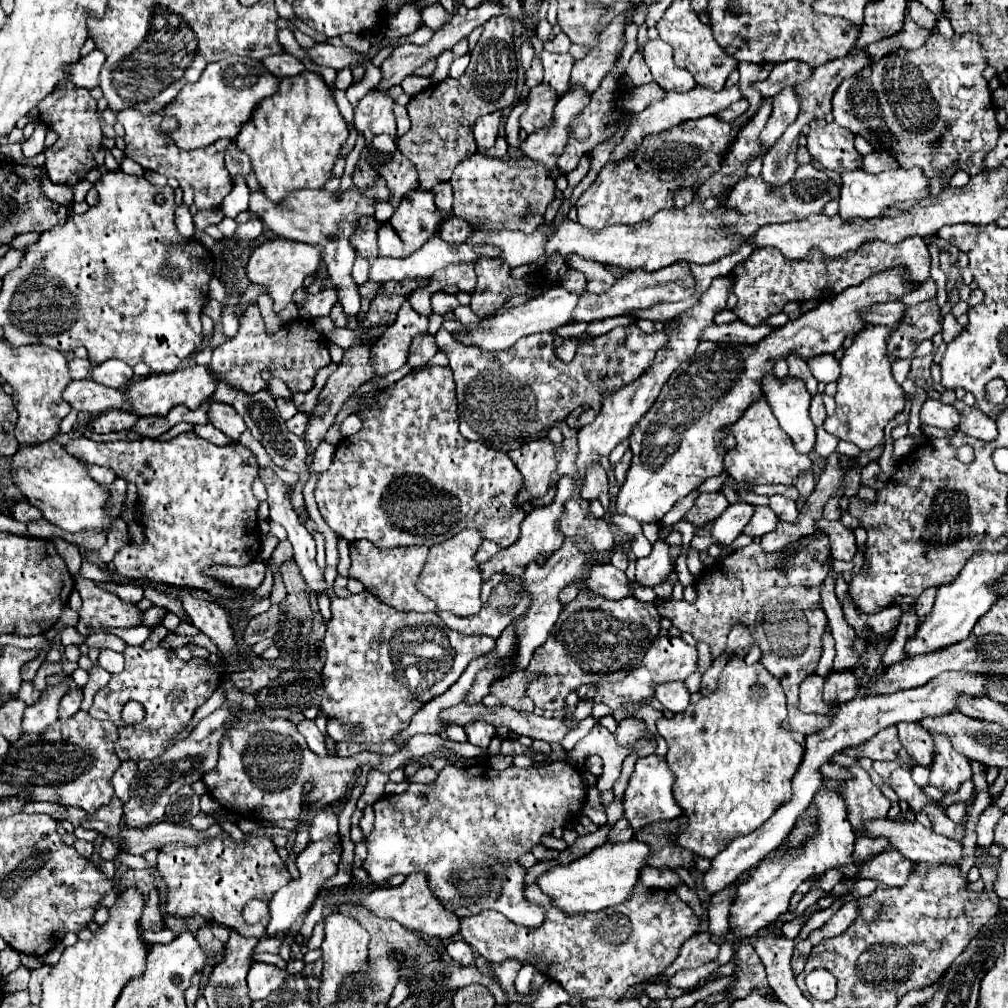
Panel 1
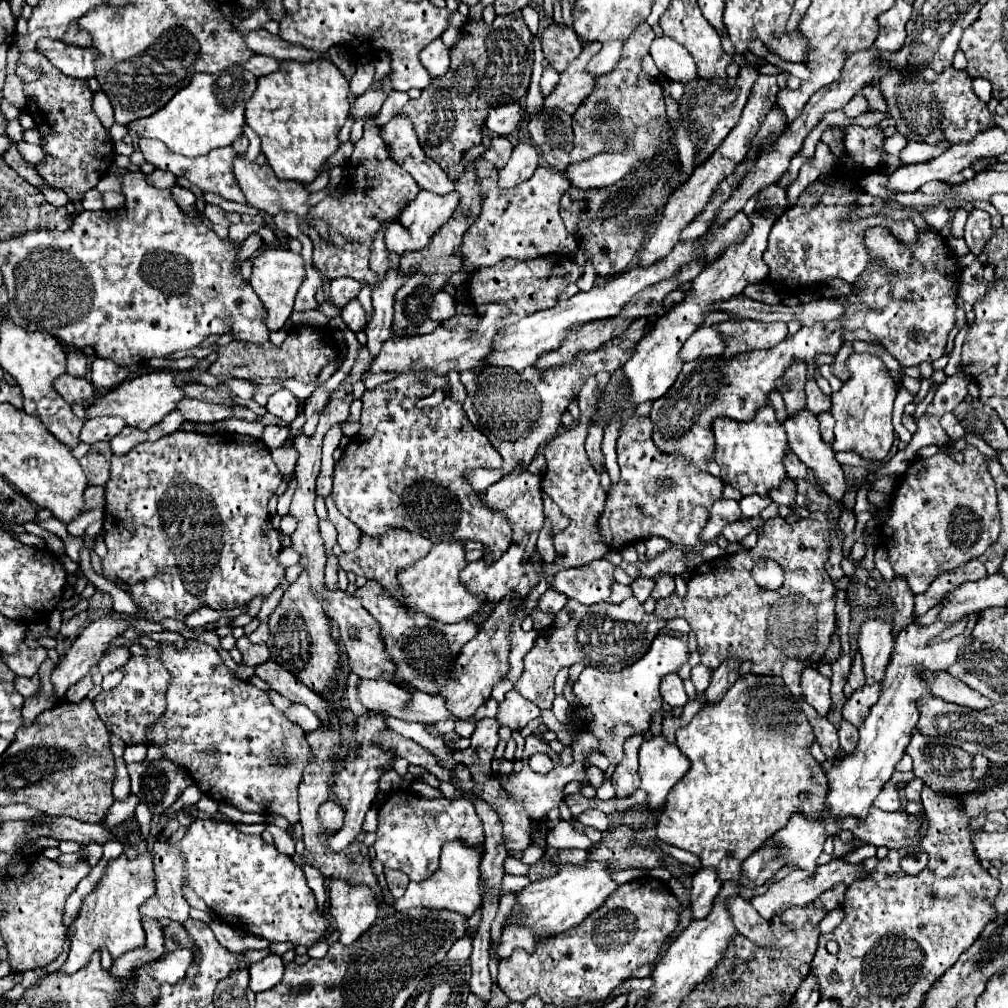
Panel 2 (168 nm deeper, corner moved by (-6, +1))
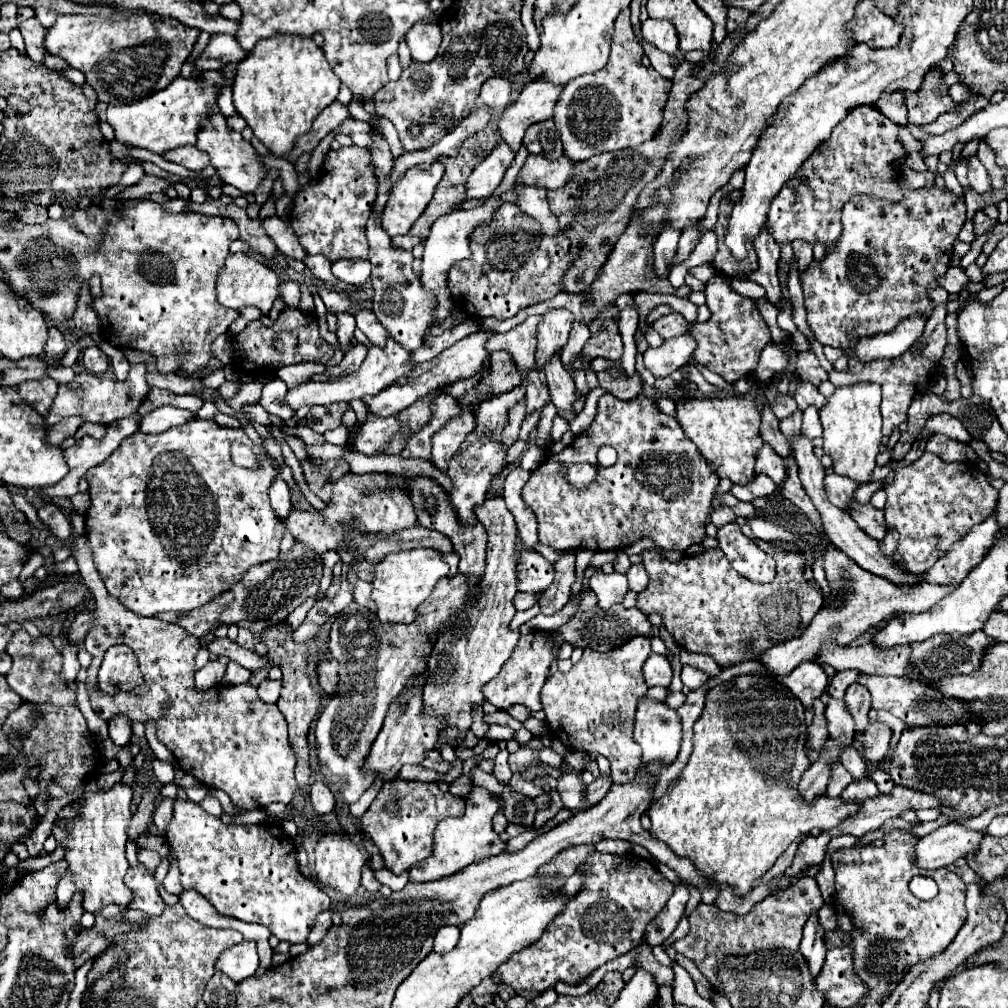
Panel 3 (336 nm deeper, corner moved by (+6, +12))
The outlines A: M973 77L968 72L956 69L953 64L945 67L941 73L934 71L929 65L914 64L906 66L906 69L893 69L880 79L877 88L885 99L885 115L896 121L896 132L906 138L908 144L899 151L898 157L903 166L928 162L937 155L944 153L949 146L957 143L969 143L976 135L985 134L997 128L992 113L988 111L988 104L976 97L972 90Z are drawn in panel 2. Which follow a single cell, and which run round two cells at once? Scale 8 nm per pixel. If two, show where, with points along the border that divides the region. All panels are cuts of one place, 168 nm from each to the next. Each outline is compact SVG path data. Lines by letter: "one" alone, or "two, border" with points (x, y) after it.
A: two, border (909, 142), (919, 141), (933, 145), (943, 143), (949, 145)

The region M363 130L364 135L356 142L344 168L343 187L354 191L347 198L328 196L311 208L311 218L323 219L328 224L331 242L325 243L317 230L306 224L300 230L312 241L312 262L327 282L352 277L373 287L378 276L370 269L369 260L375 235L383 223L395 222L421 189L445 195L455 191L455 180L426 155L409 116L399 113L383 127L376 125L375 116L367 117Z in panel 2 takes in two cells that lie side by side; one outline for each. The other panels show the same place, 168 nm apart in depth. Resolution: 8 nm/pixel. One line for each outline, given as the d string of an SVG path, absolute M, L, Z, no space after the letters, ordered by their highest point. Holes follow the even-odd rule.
M401 113L393 116L383 125L383 139L387 140L392 158L414 177L421 189L438 195L455 191L455 180L426 155L409 116Z
M375 116L365 119L363 130L364 135L356 142L344 168L343 187L354 191L347 198L328 196L311 208L311 218L323 219L328 224L331 242L325 243L317 230L306 224L301 225L300 230L312 241L312 262L327 282L338 277L352 277L373 287L378 276L370 269L369 260L375 235L383 223L395 222L399 218L421 188L414 177L392 158L387 140L383 139L383 127L376 125Z

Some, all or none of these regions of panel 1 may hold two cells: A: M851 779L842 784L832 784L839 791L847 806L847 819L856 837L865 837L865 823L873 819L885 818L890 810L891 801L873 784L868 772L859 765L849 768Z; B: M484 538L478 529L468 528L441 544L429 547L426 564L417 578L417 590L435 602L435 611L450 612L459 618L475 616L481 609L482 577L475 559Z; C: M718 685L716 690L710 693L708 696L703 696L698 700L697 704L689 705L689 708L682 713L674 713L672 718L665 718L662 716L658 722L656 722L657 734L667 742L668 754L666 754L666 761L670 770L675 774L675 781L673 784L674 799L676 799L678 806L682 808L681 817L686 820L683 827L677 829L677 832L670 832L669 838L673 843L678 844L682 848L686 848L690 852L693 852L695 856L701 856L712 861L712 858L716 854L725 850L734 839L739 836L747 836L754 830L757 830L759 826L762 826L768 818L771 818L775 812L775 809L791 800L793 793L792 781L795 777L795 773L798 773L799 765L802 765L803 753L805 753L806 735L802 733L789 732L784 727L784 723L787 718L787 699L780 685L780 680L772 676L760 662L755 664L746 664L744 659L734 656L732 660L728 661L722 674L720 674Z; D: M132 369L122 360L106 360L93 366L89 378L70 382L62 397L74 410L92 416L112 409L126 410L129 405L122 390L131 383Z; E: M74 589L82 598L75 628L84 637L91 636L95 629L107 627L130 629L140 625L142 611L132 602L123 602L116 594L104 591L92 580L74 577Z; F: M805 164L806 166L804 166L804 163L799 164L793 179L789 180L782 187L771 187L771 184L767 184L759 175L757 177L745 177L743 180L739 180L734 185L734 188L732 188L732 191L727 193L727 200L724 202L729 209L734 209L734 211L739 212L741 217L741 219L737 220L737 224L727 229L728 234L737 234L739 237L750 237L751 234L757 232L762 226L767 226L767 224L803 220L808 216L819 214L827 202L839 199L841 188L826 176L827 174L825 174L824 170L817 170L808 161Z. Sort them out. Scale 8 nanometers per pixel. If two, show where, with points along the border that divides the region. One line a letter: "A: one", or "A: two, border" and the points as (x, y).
A: one
B: one
C: one
D: two, border (89, 378), (98, 383), (121, 390)
E: one
F: one

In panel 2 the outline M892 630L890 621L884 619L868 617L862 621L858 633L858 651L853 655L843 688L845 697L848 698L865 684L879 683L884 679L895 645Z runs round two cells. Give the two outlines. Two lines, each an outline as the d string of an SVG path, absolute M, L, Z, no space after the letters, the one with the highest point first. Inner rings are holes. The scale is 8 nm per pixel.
M874 617L865 618L860 625L857 646L862 656L866 684L884 679L895 645L890 621Z
M859 650L855 651L855 655L853 656L850 672L843 688L843 693L847 698L852 695L852 692L856 691L856 689L866 684L862 656L860 656Z

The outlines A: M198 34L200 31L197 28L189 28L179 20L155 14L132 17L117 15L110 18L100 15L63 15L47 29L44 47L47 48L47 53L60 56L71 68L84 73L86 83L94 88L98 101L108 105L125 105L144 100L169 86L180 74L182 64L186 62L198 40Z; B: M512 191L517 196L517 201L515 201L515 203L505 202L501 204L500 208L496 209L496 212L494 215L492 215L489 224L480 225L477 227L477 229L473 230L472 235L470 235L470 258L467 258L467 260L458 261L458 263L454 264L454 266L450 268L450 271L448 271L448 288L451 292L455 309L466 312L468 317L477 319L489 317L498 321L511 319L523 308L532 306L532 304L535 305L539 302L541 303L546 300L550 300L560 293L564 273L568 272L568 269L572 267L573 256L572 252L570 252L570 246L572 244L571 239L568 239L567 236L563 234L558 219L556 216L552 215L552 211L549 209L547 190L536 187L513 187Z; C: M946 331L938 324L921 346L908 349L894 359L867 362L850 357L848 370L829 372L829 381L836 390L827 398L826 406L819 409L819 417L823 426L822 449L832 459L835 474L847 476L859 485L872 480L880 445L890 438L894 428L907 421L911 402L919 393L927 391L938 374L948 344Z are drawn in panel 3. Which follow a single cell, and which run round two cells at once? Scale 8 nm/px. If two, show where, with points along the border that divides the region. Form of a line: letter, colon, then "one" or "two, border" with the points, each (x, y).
A: one
B: two, border (515, 203), (520, 210), (538, 222), (540, 229), (546, 235), (555, 235), (560, 232)
C: two, border (836, 387), (867, 381), (876, 382), (880, 386), (880, 433), (884, 440)

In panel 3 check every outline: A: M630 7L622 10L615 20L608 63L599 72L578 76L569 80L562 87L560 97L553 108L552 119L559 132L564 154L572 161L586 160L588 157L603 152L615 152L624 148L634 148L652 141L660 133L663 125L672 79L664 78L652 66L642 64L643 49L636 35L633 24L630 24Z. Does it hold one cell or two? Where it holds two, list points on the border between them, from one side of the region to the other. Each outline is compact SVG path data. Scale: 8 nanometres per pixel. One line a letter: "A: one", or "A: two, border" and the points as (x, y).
A: one

